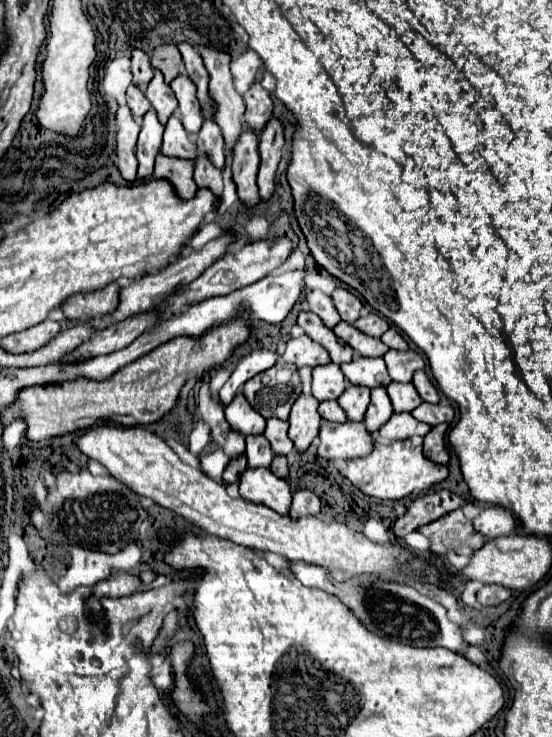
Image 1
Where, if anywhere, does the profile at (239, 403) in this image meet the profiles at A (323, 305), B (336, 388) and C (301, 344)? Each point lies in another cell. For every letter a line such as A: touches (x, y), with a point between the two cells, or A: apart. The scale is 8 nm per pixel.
A: apart
B: apart
C: apart

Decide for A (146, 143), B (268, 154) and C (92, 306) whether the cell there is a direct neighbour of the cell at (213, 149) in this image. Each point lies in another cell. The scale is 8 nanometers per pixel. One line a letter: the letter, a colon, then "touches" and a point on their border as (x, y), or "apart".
A: apart
B: apart
C: apart

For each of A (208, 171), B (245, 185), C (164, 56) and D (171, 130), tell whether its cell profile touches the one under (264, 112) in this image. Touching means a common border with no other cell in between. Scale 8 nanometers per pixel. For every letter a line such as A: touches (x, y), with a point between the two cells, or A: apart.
A: apart
B: touches (252, 131)
C: apart
D: apart

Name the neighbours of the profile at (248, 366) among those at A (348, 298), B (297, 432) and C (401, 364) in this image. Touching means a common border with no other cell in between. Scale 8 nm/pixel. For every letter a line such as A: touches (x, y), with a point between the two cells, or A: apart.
A: apart
B: apart
C: apart

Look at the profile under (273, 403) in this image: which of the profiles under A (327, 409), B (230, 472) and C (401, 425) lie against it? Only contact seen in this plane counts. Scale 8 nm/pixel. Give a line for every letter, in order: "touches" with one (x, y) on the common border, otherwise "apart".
A: apart
B: apart
C: apart

